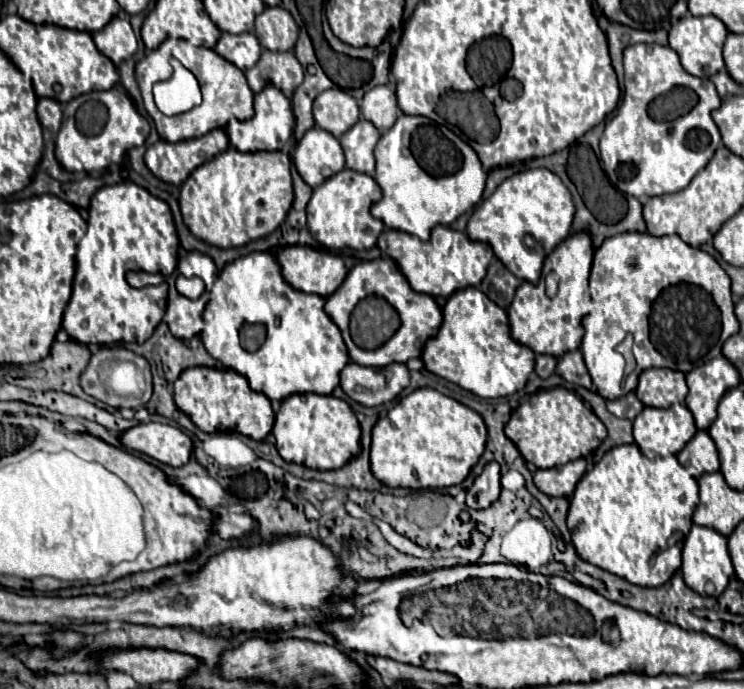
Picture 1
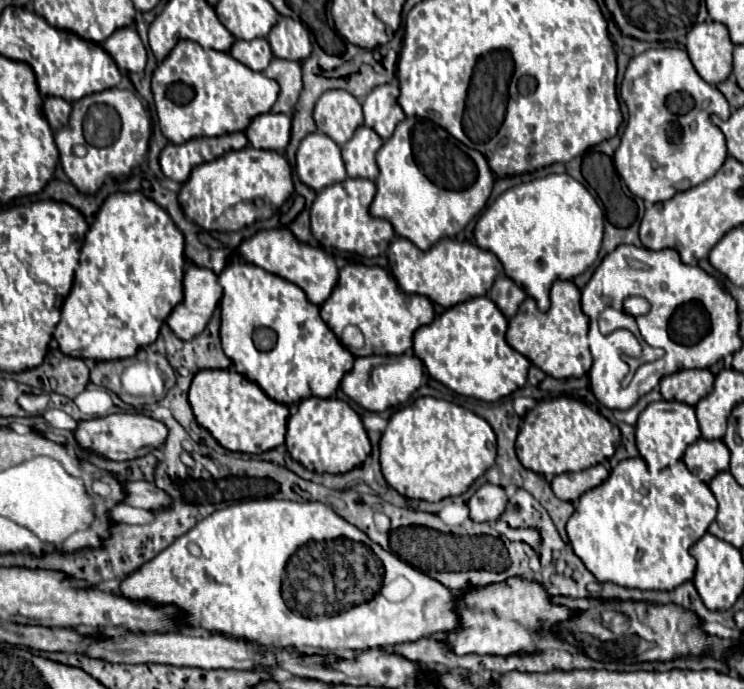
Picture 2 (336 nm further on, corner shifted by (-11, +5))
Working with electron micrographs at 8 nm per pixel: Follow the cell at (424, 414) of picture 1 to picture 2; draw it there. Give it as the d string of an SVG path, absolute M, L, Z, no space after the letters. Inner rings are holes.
M418 397L410 405L398 409L380 439L380 465L390 487L408 499L440 501L444 497L462 495L496 459L496 435L486 419L444 399Z

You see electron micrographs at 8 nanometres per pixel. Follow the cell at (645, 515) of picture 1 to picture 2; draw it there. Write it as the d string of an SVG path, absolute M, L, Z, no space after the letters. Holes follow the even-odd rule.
M632 457L620 461L606 481L578 499L566 531L574 553L598 581L610 581L620 587L642 591L670 591L694 577L696 559L690 549L708 531L708 525L716 517L716 507L718 503L710 487L692 475L682 461L666 467L656 475L656 479L652 479L646 461L642 457Z

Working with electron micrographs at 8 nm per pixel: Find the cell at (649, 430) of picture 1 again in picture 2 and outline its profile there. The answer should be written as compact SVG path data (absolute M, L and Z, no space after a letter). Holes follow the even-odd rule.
M656 401L650 403L638 417L636 423L636 445L640 457L648 463L650 471L660 471L674 461L680 461L686 447L692 445L700 437L700 427L696 421L694 407L684 405L680 401Z

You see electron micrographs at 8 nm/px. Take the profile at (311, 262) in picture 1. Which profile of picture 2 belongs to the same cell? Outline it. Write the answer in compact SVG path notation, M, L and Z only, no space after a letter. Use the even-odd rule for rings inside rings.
M272 229L272 231L260 231L248 241L244 241L238 247L238 253L246 263L258 265L266 269L272 275L278 275L290 283L296 283L314 305L322 305L328 299L328 293L332 293L338 277L338 267L334 263L334 257L318 247L310 247L308 243L298 241L288 229Z

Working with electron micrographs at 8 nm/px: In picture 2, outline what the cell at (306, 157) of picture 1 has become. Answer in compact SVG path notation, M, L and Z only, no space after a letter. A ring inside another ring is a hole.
M320 131L310 133L300 143L296 153L296 173L300 181L314 191L340 183L348 177L340 147Z

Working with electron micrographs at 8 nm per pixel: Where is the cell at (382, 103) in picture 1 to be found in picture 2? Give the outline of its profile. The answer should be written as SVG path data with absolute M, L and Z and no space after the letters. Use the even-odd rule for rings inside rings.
M386 83L378 85L366 99L364 99L364 125L372 127L384 141L392 137L396 123L400 123L406 115L398 103L400 89L398 85Z

